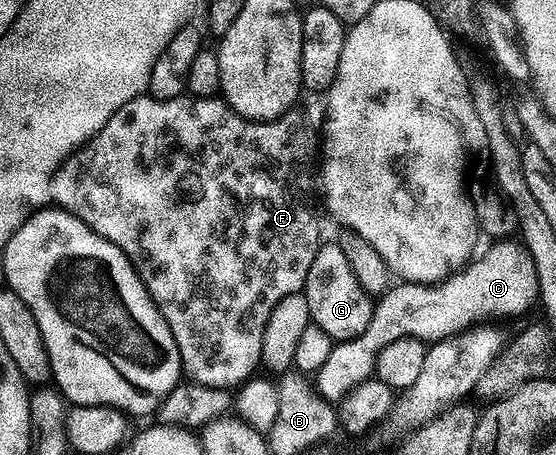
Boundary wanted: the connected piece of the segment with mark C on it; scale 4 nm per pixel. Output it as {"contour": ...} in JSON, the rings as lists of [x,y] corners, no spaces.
{"contour":[[[497,241],[489,248],[479,260],[468,262],[466,266],[447,276],[446,279],[432,285],[430,283],[408,283],[400,282],[391,285],[378,298],[371,312],[371,320],[365,329],[355,339],[350,339],[344,343],[336,342],[332,346],[329,357],[321,365],[321,369],[313,376],[313,391],[318,398],[328,401],[342,401],[347,395],[360,387],[367,379],[375,374],[375,358],[393,341],[402,339],[422,339],[424,341],[438,341],[449,339],[453,335],[458,335],[460,331],[476,324],[485,315],[519,315],[522,311],[527,311],[539,298],[539,282],[535,266],[531,260],[531,255],[527,248],[513,241]]]}

